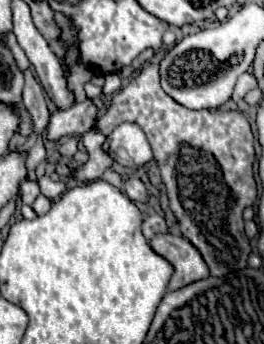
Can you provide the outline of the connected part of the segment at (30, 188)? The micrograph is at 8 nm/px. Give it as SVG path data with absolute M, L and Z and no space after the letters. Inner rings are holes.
M25 180L21 186L19 186L19 196L23 200L23 204L33 204L33 200L39 196L39 186L31 180Z

